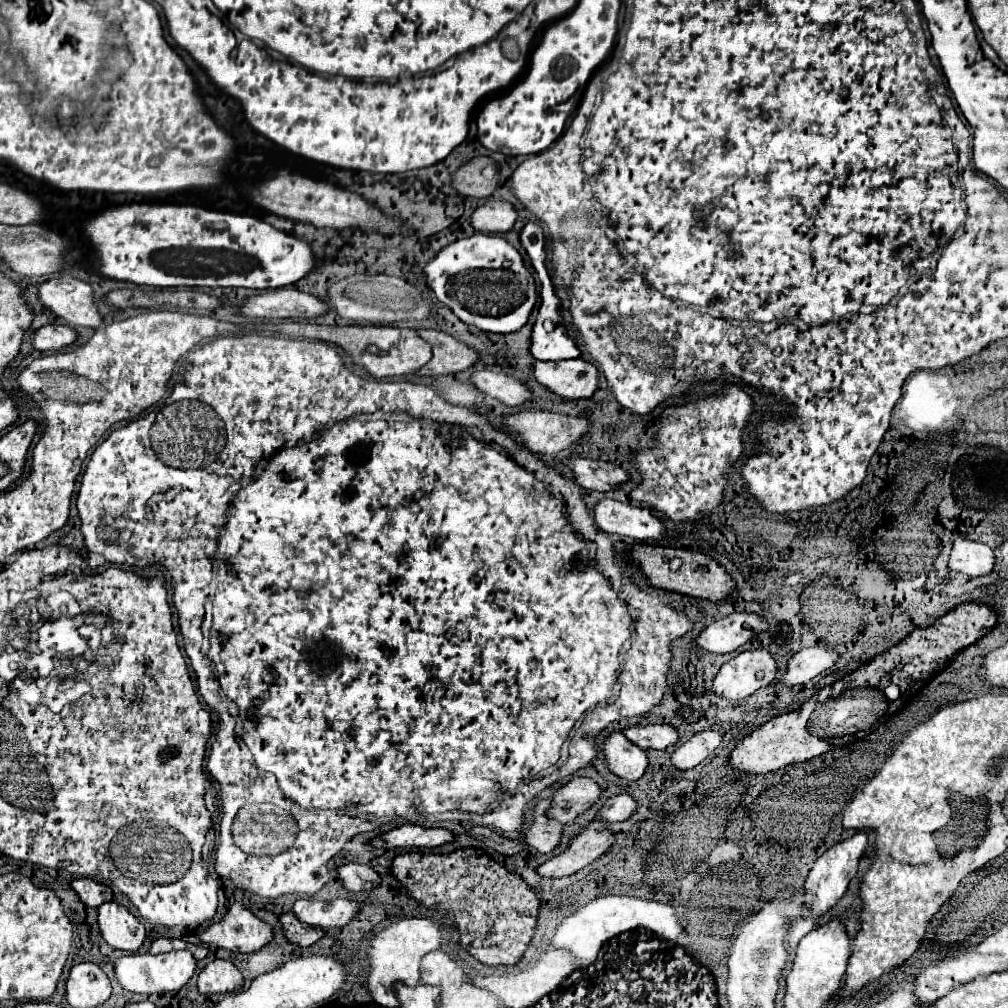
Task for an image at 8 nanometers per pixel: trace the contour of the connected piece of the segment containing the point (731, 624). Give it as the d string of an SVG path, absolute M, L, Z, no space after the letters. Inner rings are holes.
M734 613L706 627L696 645L710 653L734 653L762 631L768 631L768 625L758 613Z

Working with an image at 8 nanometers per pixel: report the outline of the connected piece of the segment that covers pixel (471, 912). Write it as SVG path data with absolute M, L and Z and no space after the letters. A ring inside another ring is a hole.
M462 849L462 851L448 853L448 855L412 851L412 853L398 855L392 863L392 871L398 877L398 881L406 885L408 893L414 899L418 899L430 909L448 913L456 921L460 929L460 937L462 937L462 947L470 951L480 963L516 965L524 957L524 951L536 929L536 913L540 909L540 899L520 875L510 873L504 865L496 863L486 851Z

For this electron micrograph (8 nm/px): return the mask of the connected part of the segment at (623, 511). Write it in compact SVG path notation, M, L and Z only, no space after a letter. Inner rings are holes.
M604 499L596 505L596 523L602 531L612 535L626 535L636 541L662 541L666 529L650 509L634 507L614 499Z

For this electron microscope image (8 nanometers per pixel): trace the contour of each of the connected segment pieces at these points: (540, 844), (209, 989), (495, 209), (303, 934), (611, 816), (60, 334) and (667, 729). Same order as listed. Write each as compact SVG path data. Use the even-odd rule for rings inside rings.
M540 801L534 809L534 825L526 831L526 843L534 847L538 853L550 853L560 845L564 825L556 819L550 819L546 811L550 809L550 801Z
M214 959L198 975L198 991L204 995L234 993L244 985L244 975L232 961Z
M490 201L472 213L472 227L482 233L508 233L518 219L512 203Z
M284 913L280 917L280 923L284 925L284 933L290 943L298 943L300 947L314 945L320 937L324 937L324 929L310 927L308 923L302 923L294 913Z
M616 795L604 803L604 807L600 809L600 815L608 823L626 821L636 813L636 807L638 807L638 803L630 795Z
M56 323L56 325L48 325L48 327L38 329L34 333L32 345L40 351L58 351L58 349L64 349L64 347L72 345L76 339L78 339L76 331L72 331L66 325Z
M636 725L630 741L642 749L658 749L666 751L678 741L678 731L672 725Z

